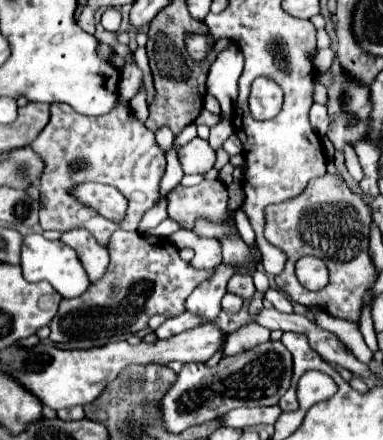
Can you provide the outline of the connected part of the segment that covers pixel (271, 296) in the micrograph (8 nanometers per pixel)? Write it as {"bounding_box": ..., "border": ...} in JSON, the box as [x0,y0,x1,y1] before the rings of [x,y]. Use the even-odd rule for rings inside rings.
{"bounding_box":[268,288,292,312],"border":[[[268,288],[268,300],[274,304],[274,308],[276,310],[280,310],[280,312],[292,312],[292,304],[290,304],[290,300],[280,292],[280,290],[272,290],[272,288]]]}

